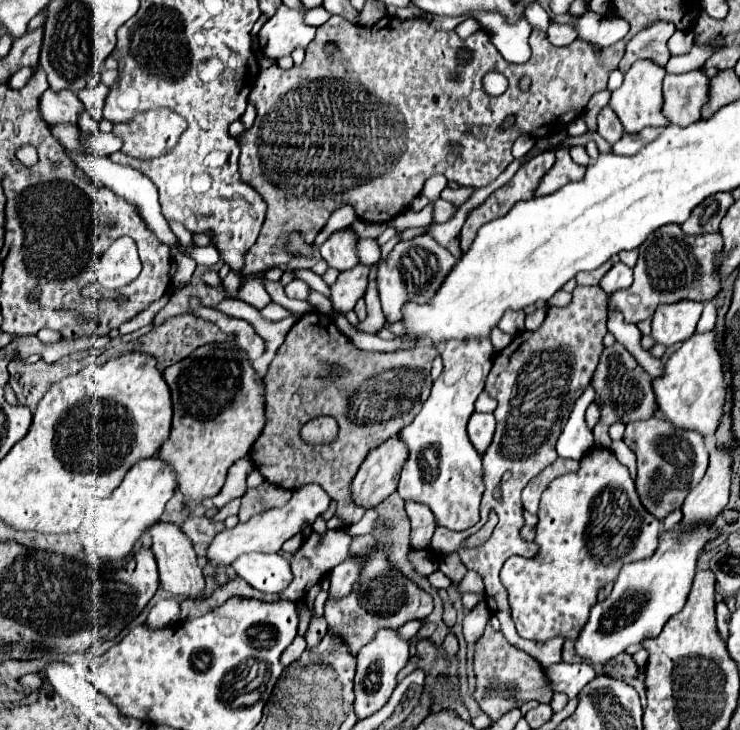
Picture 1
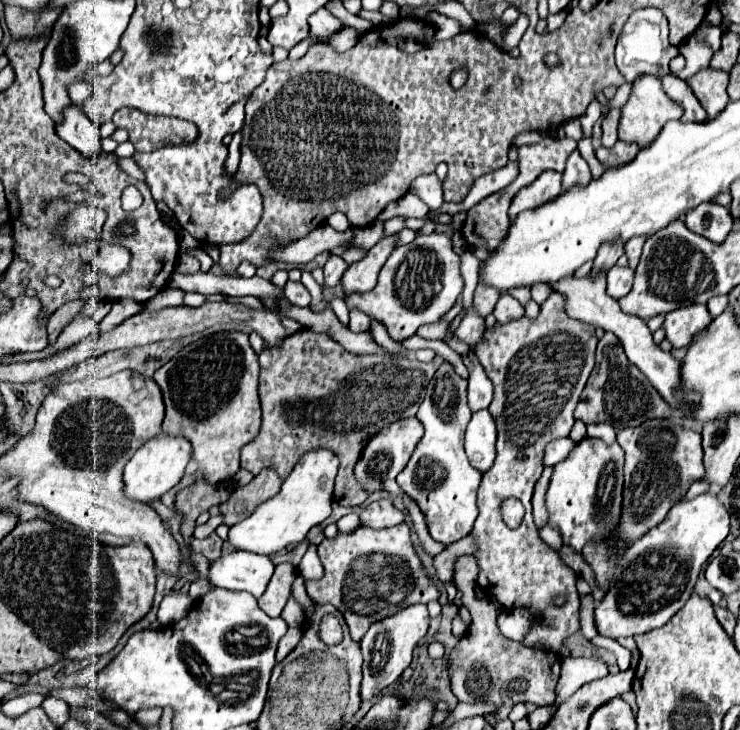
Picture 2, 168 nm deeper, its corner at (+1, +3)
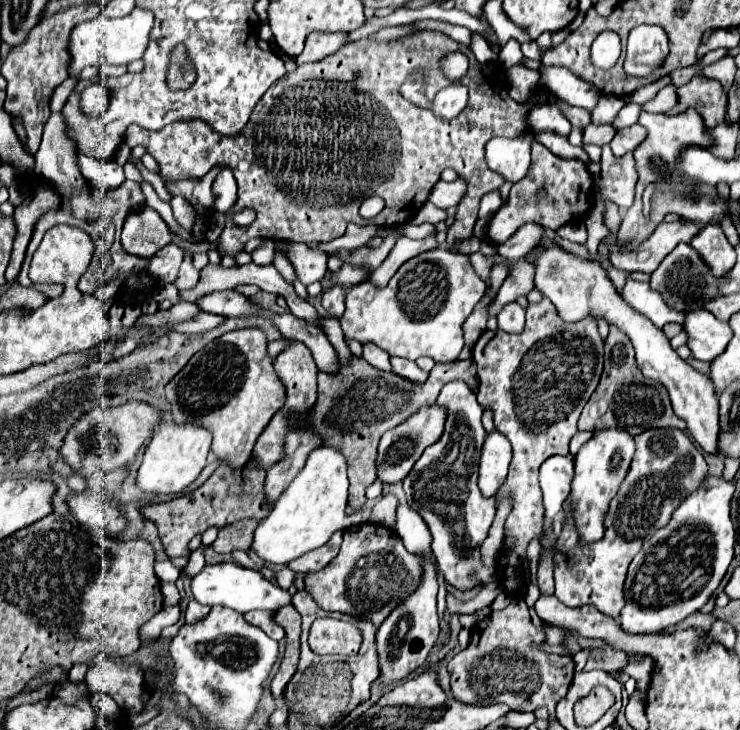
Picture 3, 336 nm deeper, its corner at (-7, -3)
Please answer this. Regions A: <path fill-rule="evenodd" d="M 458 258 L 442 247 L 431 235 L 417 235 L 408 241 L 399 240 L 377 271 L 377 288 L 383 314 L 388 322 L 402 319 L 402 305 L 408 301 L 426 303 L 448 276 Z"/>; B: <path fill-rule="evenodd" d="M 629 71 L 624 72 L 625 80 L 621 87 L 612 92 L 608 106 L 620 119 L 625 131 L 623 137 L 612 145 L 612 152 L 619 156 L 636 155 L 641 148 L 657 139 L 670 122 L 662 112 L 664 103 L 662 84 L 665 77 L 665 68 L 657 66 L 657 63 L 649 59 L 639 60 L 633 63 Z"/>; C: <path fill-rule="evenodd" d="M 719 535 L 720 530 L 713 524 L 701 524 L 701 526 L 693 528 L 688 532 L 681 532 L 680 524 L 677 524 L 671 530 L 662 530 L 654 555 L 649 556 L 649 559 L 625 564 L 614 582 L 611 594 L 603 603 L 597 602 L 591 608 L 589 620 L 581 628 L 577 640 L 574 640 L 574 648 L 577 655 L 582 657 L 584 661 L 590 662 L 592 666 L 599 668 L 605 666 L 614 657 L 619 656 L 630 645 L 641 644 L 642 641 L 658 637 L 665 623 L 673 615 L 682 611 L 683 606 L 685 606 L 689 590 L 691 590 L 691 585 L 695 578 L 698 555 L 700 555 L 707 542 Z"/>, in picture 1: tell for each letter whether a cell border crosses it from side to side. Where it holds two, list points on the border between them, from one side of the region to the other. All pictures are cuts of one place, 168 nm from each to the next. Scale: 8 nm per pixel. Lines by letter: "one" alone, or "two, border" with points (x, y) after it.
A: one
B: two, border (664, 126), (645, 126), (634, 133), (625, 133)
C: one

